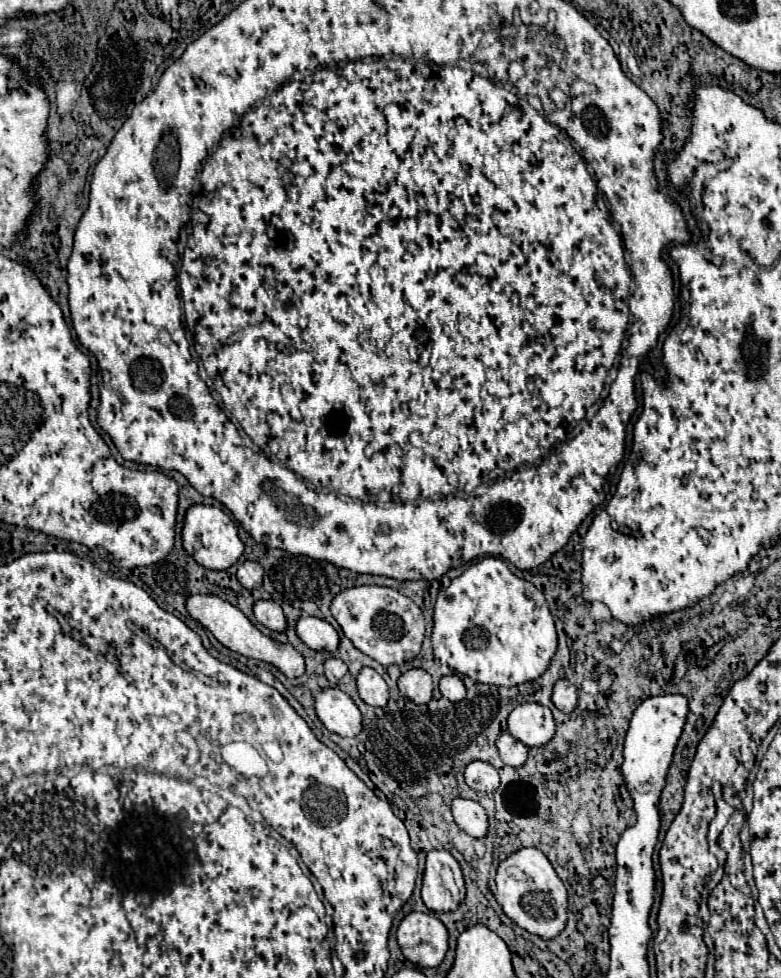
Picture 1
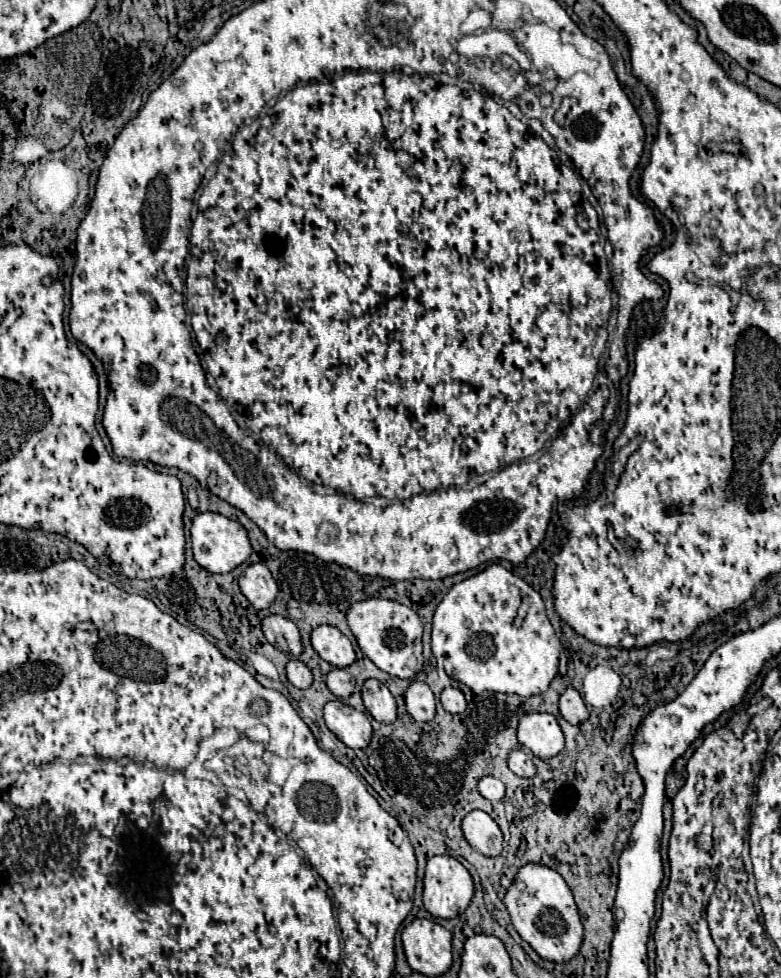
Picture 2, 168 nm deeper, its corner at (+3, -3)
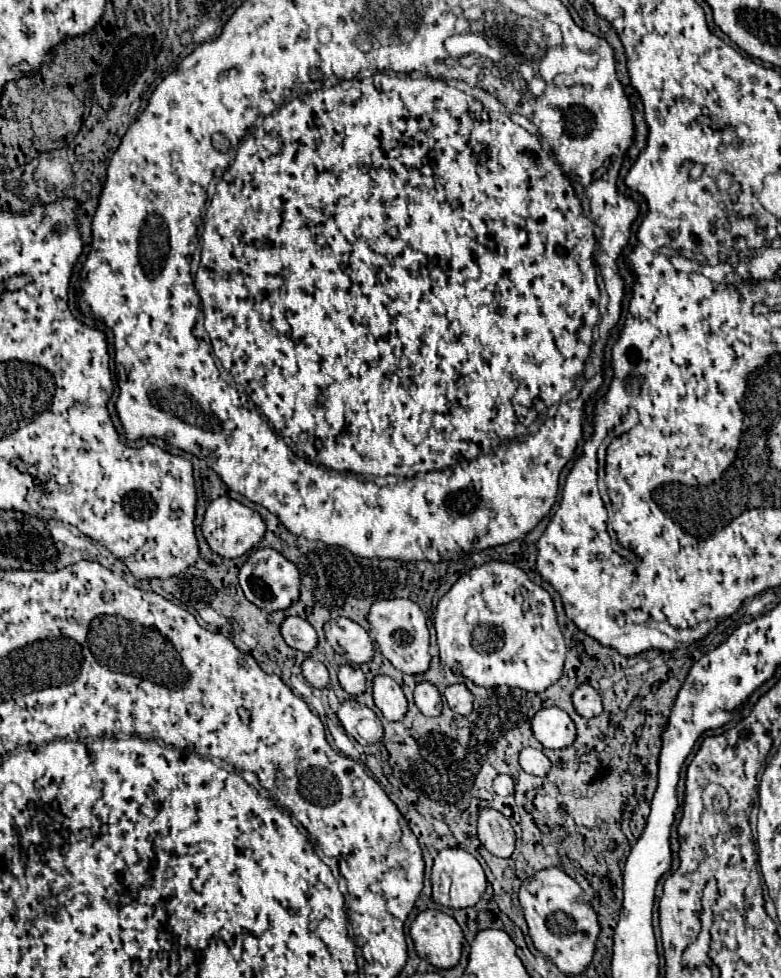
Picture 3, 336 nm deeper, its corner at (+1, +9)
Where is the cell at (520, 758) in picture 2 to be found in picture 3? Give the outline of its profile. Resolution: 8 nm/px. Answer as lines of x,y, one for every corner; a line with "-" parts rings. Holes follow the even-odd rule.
524,747
520,751
520,767
526,771
526,773
532,773
532,775
546,775
546,771
550,769
550,761
548,757
534,749
534,747

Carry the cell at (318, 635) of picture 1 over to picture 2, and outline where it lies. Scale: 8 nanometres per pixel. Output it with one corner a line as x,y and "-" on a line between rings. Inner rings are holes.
320,625
312,631
312,647
316,653
334,667
348,667
356,661
356,651
350,639
330,625

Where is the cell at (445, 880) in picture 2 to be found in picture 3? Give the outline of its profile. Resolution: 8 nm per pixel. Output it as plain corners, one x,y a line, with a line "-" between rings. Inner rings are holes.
442,849
432,865
432,899
444,907
472,907
486,889
486,875
474,855
464,849
-
442,873
450,877
450,889
442,891

